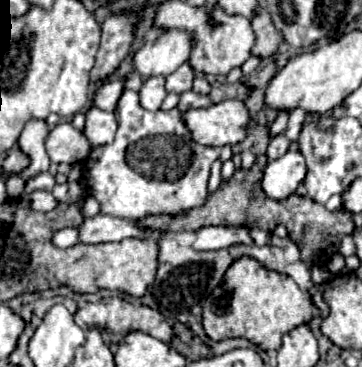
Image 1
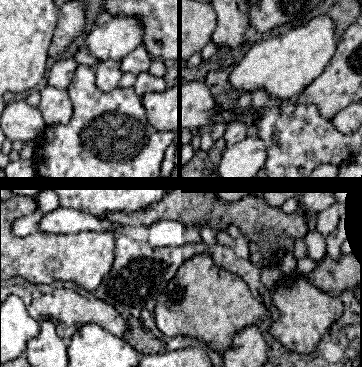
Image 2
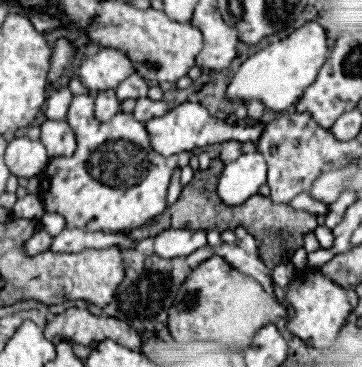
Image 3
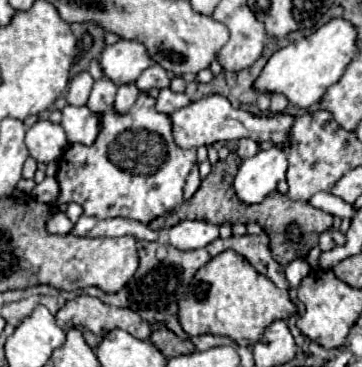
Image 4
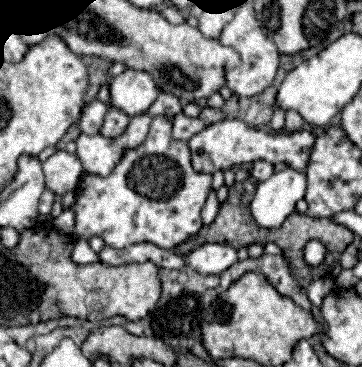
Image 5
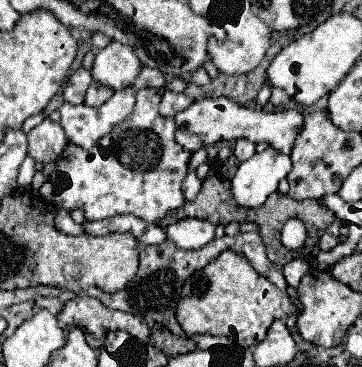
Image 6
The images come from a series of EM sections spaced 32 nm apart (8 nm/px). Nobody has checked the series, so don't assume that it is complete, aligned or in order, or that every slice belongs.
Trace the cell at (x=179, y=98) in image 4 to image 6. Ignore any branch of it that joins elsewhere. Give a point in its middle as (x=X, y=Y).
(x=172, y=103)

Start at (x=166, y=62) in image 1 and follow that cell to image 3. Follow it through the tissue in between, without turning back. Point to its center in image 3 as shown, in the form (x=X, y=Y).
(x=103, y=73)

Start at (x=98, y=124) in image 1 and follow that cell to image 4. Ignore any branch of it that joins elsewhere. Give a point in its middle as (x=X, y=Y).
(x=81, y=124)

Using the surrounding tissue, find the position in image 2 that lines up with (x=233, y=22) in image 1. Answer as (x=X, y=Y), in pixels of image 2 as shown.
(x=198, y=5)

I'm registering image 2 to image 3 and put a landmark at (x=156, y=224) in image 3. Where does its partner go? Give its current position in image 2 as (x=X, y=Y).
(x=151, y=213)

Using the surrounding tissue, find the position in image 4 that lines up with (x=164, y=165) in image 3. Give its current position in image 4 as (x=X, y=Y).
(x=183, y=156)

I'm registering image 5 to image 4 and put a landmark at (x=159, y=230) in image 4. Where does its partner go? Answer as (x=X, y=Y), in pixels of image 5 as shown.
(x=180, y=256)

